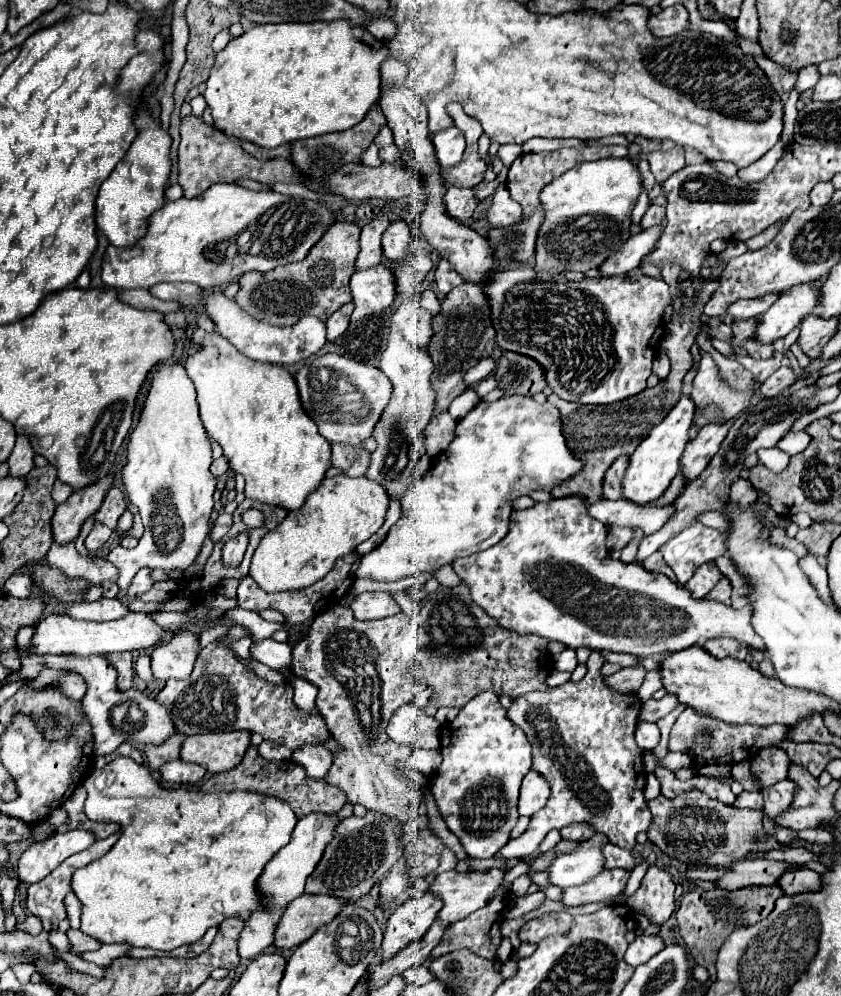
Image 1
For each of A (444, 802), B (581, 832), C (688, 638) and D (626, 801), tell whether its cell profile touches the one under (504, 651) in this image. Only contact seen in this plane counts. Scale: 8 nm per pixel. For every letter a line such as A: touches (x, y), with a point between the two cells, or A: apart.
A: touches (477, 694)
B: apart
C: touches (497, 620)
D: touches (532, 691)

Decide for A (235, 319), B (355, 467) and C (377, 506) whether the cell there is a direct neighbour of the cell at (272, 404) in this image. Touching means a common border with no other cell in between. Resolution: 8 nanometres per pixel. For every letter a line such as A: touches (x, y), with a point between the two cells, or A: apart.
A: touches (246, 355)
B: touches (330, 455)
C: touches (307, 497)

